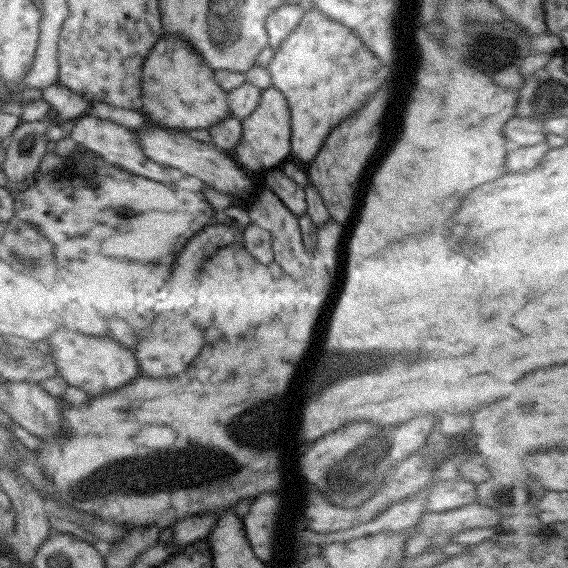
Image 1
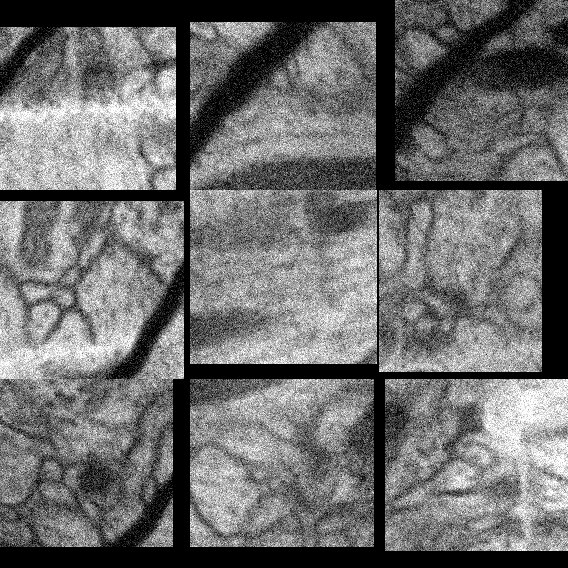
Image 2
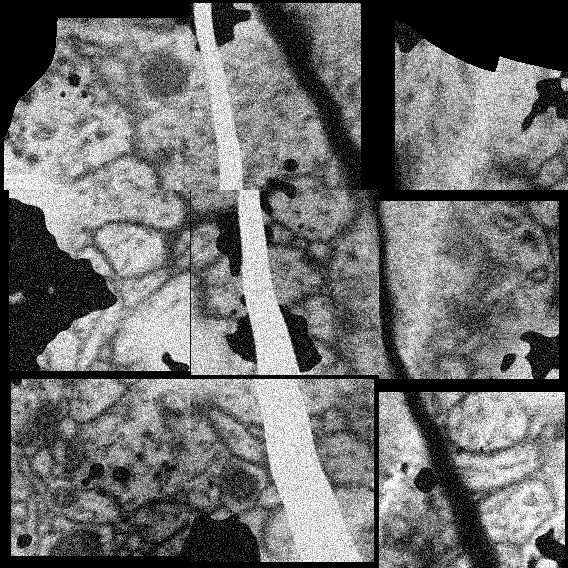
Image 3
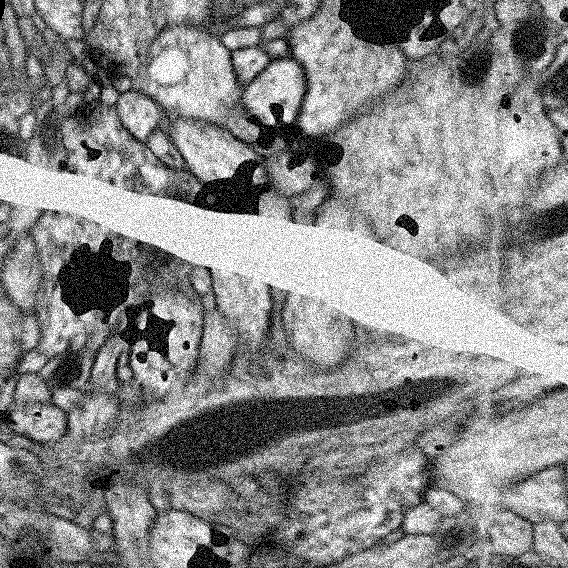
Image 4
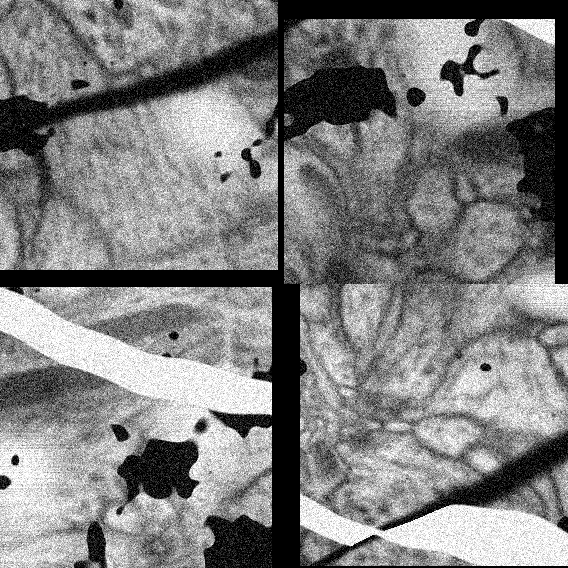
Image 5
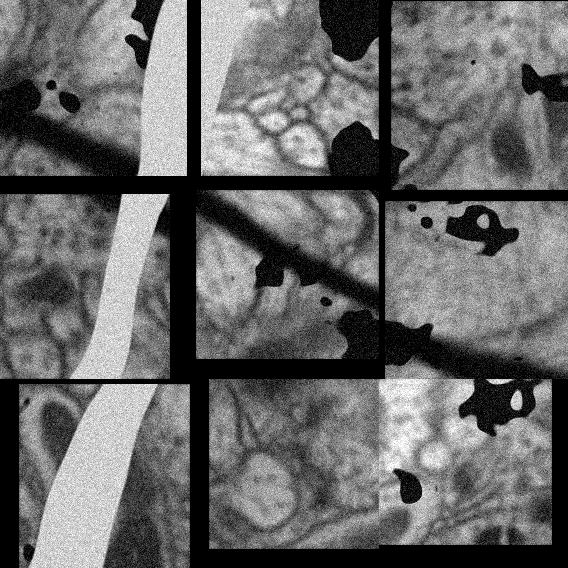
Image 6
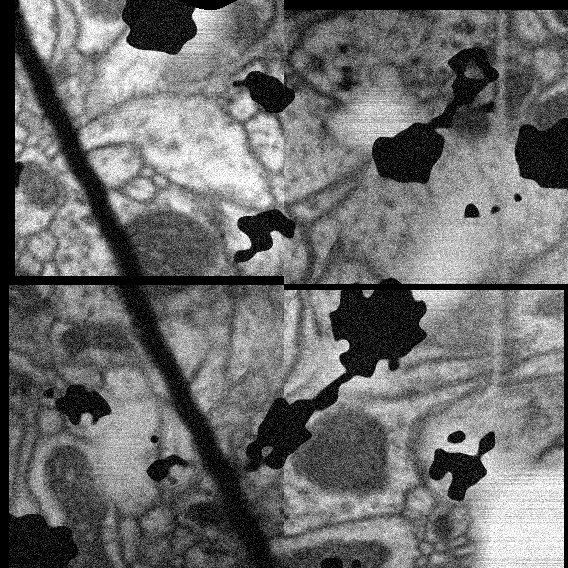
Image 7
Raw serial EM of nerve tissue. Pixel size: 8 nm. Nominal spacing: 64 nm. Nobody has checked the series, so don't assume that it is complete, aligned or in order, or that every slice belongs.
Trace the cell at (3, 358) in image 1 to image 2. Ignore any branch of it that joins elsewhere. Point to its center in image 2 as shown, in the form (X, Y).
(427, 15)

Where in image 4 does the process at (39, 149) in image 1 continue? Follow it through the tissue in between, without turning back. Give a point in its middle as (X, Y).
(46, 161)

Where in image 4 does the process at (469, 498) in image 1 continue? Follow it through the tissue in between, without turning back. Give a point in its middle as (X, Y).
(421, 519)

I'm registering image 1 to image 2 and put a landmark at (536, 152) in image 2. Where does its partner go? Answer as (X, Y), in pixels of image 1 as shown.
(190, 562)

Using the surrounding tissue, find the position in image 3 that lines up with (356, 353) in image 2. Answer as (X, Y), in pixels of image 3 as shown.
(459, 92)

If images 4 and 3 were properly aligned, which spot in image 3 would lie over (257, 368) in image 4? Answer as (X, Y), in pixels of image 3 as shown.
(360, 287)

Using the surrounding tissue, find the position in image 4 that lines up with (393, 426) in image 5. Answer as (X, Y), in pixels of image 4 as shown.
(108, 93)

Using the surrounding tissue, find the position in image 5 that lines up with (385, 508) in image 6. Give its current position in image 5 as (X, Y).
(62, 552)

